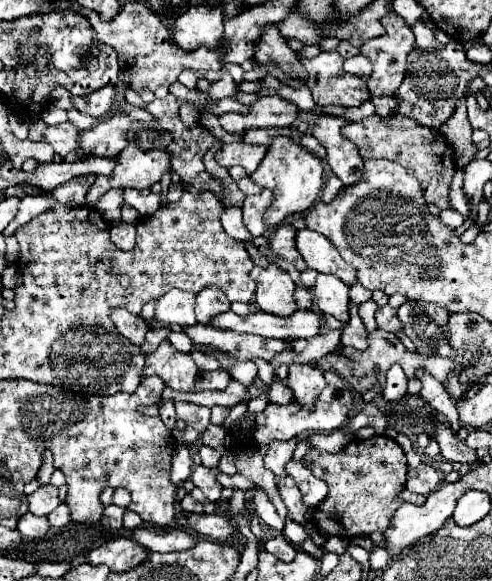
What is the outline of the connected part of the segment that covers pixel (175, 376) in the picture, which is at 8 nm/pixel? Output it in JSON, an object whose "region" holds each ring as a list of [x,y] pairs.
{"region":[[[162,341],[160,347],[146,355],[142,377],[158,375],[168,387],[176,391],[190,391],[196,387],[198,367],[190,353],[180,353],[170,341]]]}

